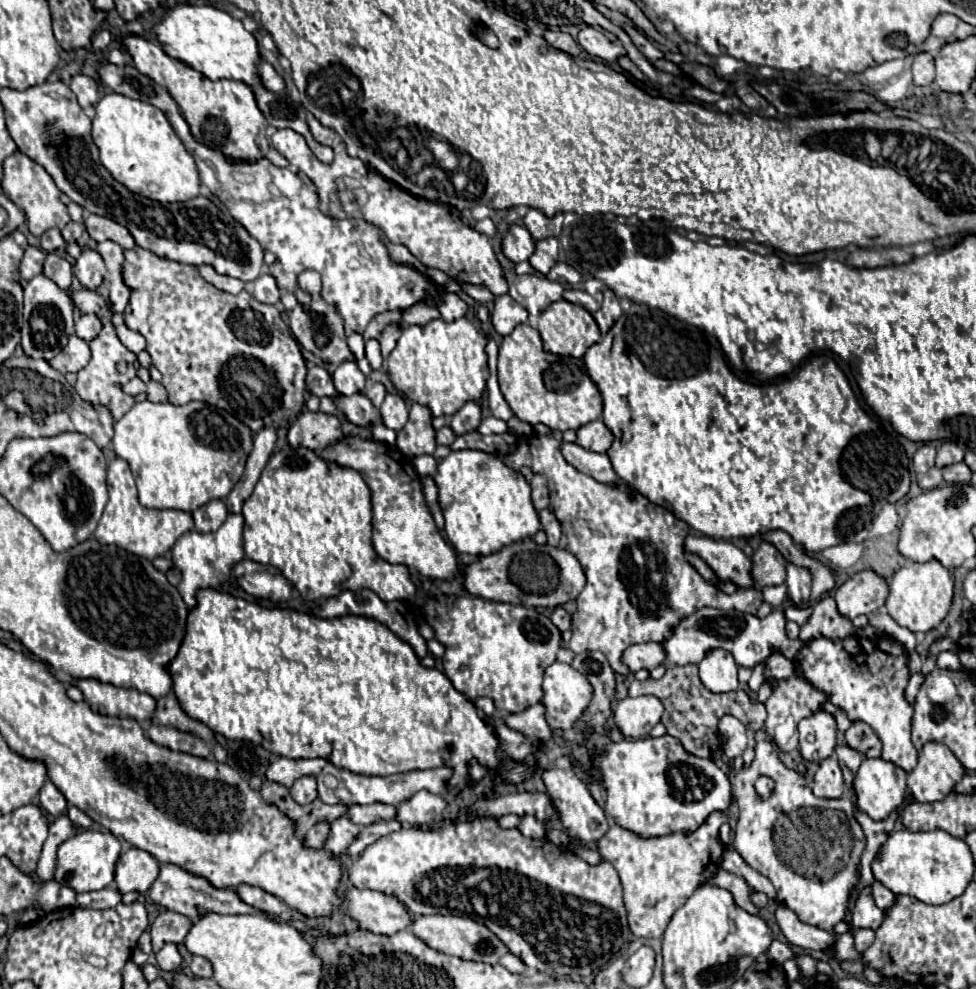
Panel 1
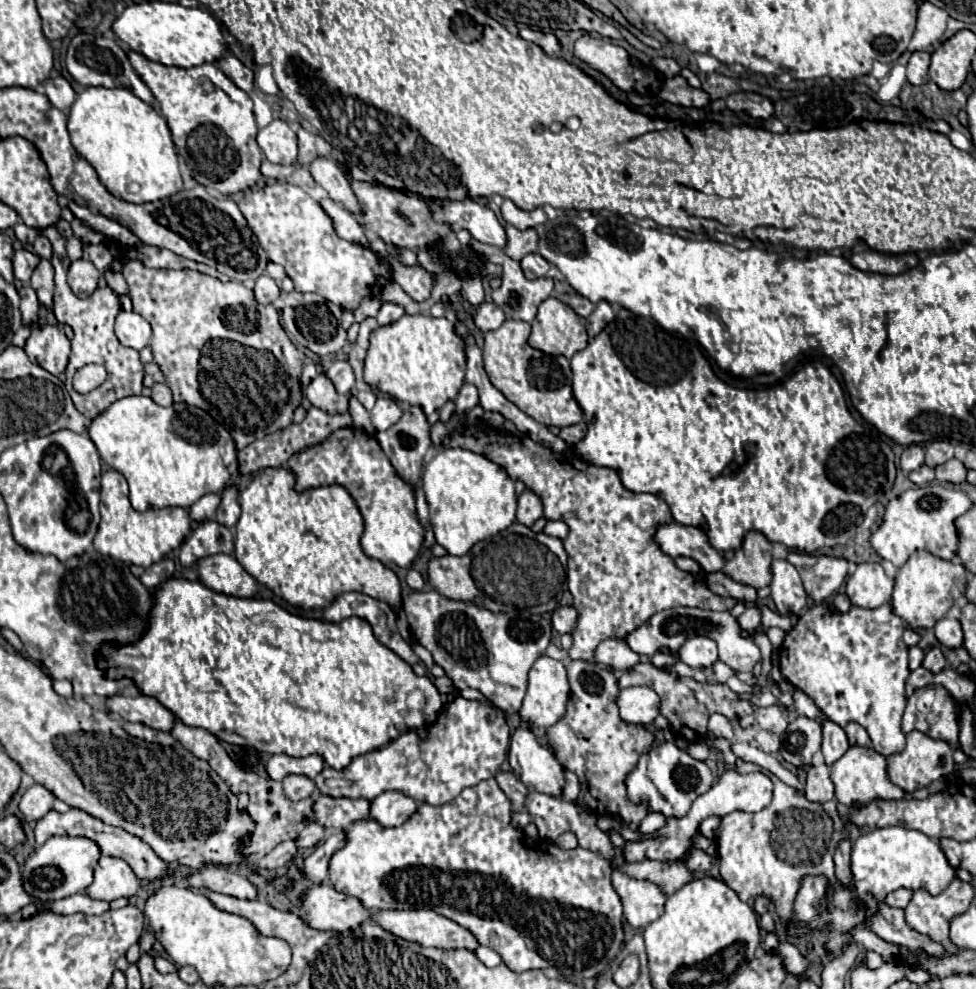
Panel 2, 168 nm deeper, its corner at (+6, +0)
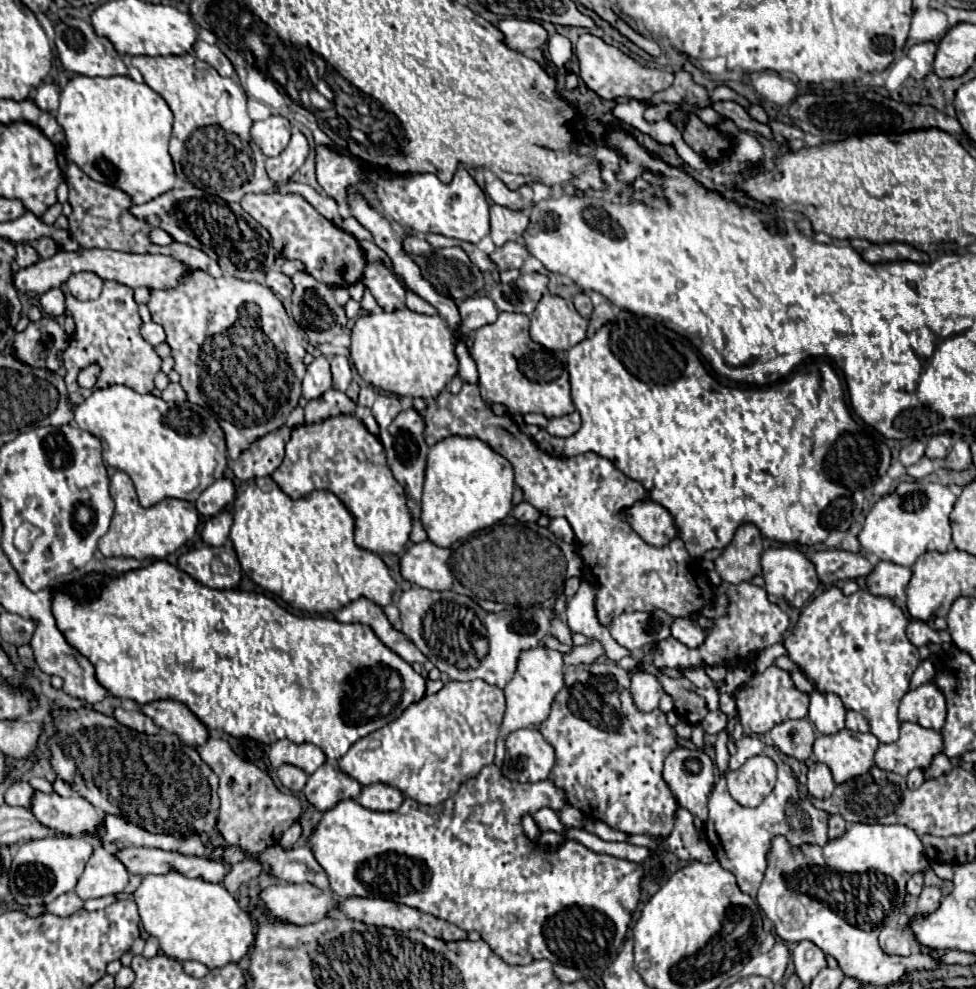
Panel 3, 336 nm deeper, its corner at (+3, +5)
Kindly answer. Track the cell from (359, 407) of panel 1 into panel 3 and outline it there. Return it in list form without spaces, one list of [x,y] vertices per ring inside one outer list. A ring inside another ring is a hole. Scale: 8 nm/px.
[[[319,356],[307,366],[307,374],[303,378],[303,396],[307,400],[315,400],[323,396],[323,392],[327,392],[329,388],[333,388],[329,360]]]

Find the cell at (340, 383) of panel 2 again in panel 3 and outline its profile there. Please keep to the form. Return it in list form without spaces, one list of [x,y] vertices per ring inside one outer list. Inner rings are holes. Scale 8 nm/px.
[[[333,356],[331,358],[331,372],[333,372],[333,386],[341,392],[347,390],[351,382],[351,364],[347,356]]]

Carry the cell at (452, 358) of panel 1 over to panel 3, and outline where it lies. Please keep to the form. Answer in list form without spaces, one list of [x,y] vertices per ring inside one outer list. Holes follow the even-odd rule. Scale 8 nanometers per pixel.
[[[409,308],[359,316],[353,326],[353,334],[351,334],[351,358],[355,362],[359,376],[365,382],[373,384],[375,388],[383,388],[385,392],[397,394],[397,396],[433,400],[459,374],[459,362],[457,362],[457,354],[455,354],[453,334],[445,326],[445,320],[439,314],[427,316],[427,314],[417,314]]]

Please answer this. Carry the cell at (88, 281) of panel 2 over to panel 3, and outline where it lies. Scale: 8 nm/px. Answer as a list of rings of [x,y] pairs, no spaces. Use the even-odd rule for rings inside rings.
[[[89,272],[73,274],[73,278],[69,278],[69,282],[65,282],[65,290],[71,292],[79,300],[97,298],[101,294],[101,288],[103,288],[103,280],[97,278],[97,274],[89,274]]]

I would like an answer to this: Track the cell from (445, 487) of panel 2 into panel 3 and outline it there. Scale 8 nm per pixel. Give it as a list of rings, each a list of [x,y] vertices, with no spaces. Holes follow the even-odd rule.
[[[451,436],[437,442],[427,456],[421,522],[433,544],[449,548],[469,534],[489,528],[513,510],[513,468],[485,442]]]

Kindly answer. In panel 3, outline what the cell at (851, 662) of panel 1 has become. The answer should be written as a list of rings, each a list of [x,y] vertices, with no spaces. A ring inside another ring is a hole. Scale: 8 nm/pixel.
[[[831,586],[831,588],[823,590],[819,596],[815,596],[815,598],[803,608],[803,612],[801,612],[801,616],[799,616],[795,628],[791,628],[791,630],[787,632],[787,636],[785,636],[785,640],[783,640],[783,646],[787,648],[789,658],[791,658],[791,660],[799,666],[799,670],[813,682],[813,686],[817,686],[819,692],[823,692],[823,694],[837,694],[837,696],[843,700],[845,710],[855,710],[855,712],[859,712],[859,714],[863,714],[863,716],[867,718],[867,722],[869,722],[869,726],[871,726],[871,734],[875,734],[875,736],[879,738],[879,742],[891,744],[891,742],[895,742],[895,740],[899,738],[899,728],[901,728],[899,718],[897,718],[899,702],[901,702],[901,698],[907,694],[907,690],[909,690],[909,678],[911,678],[913,670],[915,670],[917,664],[919,664],[919,652],[917,652],[917,648],[909,642],[909,638],[905,636],[907,622],[909,622],[909,620],[907,620],[905,612],[903,612],[891,598],[877,598],[877,596],[869,594],[867,590],[859,590],[859,592],[851,594],[851,596],[845,596],[837,586]]]

